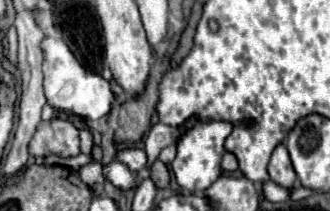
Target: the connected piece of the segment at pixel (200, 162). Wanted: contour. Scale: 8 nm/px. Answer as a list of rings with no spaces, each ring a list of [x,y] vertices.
[[[210,121],[210,123],[196,123],[190,131],[186,131],[178,141],[178,155],[172,161],[172,171],[176,175],[176,181],[180,187],[202,193],[208,189],[222,173],[220,159],[224,155],[224,139],[230,135],[232,125],[224,121]]]

